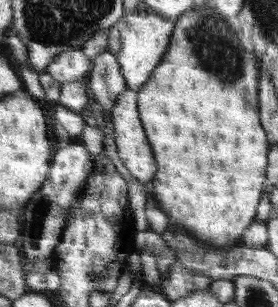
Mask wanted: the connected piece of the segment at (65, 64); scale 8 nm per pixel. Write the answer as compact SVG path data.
M69 50L59 54L46 68L55 82L68 83L84 81L90 72L92 61L83 54L82 50Z

